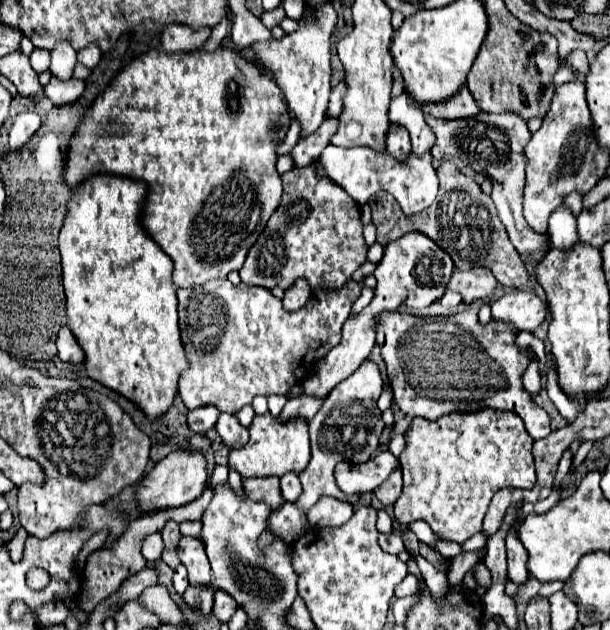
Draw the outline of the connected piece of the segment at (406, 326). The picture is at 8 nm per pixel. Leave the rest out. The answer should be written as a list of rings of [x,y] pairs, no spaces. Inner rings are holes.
[[[475,307],[447,317],[415,317],[407,313],[383,315],[377,327],[377,343],[387,365],[393,403],[403,415],[423,417],[427,421],[437,421],[449,413],[513,409],[523,419],[533,439],[547,437],[551,433],[549,415],[523,387],[523,373],[535,353],[531,347],[519,347],[515,343],[517,333],[519,331],[511,323],[497,319],[481,325]],[[401,343],[403,365],[399,359]]]

